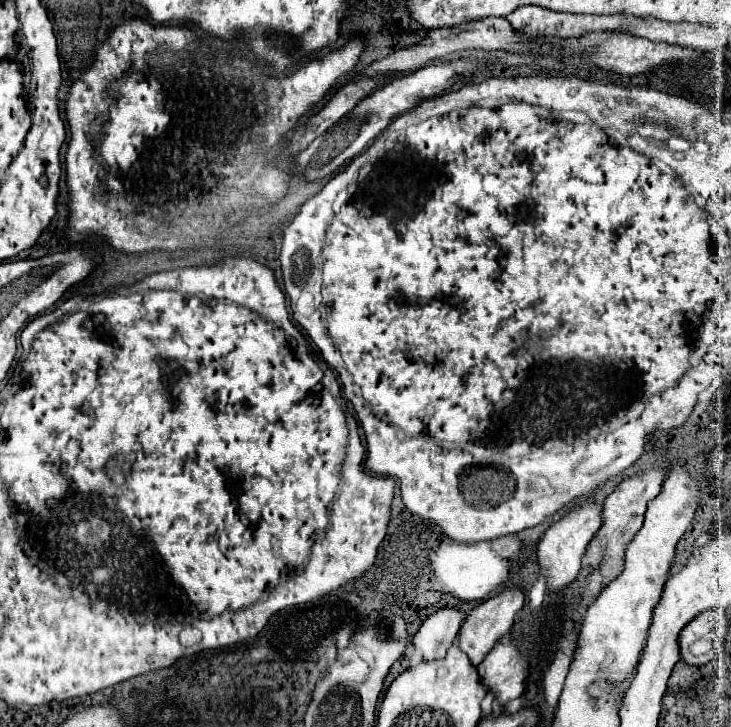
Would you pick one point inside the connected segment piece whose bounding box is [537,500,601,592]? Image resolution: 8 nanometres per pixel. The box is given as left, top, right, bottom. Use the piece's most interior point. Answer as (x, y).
(561, 549)

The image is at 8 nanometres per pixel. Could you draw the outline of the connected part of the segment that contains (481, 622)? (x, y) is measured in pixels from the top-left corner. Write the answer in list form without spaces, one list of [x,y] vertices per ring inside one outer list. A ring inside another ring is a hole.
[[[507,586],[497,596],[487,598],[485,602],[479,602],[467,614],[467,618],[459,630],[459,644],[461,644],[461,650],[471,658],[473,664],[479,664],[487,656],[487,652],[493,648],[493,644],[511,632],[515,616],[517,616],[517,612],[521,612],[523,604],[525,604],[523,590],[519,586]]]

